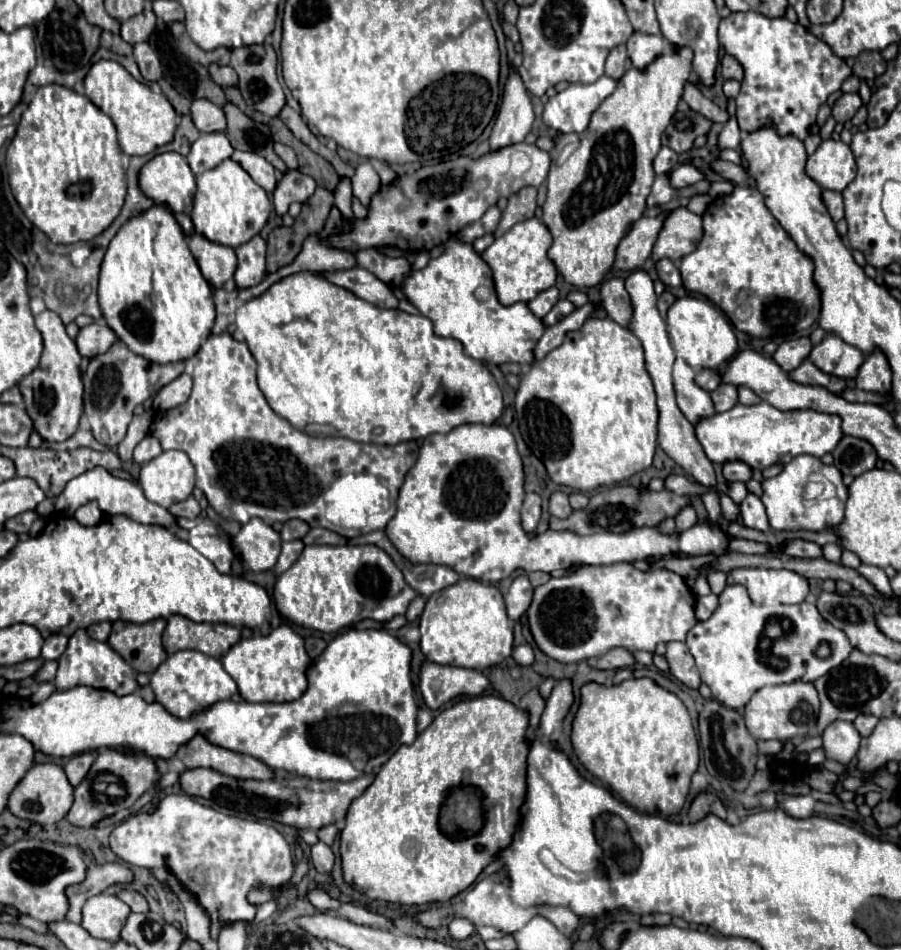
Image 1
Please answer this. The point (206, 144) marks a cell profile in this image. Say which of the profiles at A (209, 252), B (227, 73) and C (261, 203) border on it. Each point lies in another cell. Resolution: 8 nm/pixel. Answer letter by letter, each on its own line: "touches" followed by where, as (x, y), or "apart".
A: apart
B: apart
C: touches (213, 166)

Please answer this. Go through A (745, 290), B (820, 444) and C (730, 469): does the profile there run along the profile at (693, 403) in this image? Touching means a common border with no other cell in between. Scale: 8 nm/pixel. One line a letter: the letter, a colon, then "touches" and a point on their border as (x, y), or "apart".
A: apart
B: touches (704, 416)
C: apart

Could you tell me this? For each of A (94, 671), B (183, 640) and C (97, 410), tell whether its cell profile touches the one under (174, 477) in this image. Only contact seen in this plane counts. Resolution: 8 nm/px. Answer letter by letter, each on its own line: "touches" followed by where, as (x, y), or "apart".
A: apart
B: apart
C: apart

